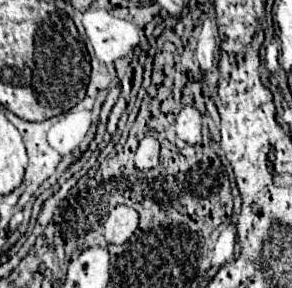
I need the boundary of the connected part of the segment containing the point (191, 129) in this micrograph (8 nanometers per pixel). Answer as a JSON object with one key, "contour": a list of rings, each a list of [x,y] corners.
{"contour":[[[185,106],[177,116],[177,136],[187,144],[202,140],[202,115],[195,106]]]}

